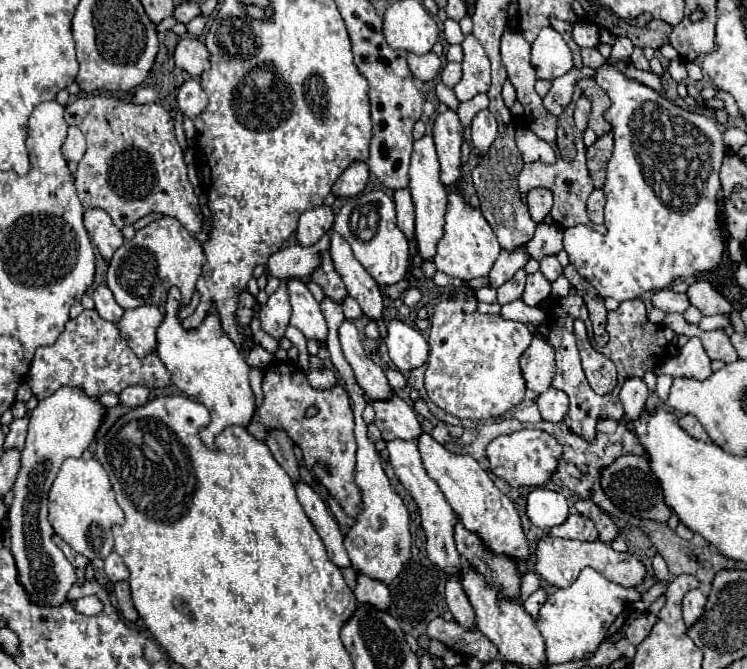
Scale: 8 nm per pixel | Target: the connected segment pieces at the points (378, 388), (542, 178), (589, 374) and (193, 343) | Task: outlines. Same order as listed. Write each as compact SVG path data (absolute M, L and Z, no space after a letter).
M343 321L343 325L339 327L339 339L343 345L343 353L345 359L349 361L357 383L361 385L361 389L365 391L365 395L371 401L387 401L393 395L393 389L383 373L381 367L377 367L363 351L359 335L357 335L357 327L351 321Z
M577 137L577 159L573 161L563 161L557 155L557 161L553 165L543 165L543 163L527 163L519 175L519 191L521 193L529 193L529 189L535 187L547 187L553 191L555 195L555 205L551 209L551 217L555 223L563 225L563 227L573 227L573 225L587 225L591 229L601 229L601 233L605 231L605 227L597 227L595 223L589 221L587 217L587 199L589 193L595 189L593 181L589 177L587 165L585 165L585 145L583 145L583 137Z
M581 319L575 321L575 335L577 335L579 355L583 361L583 371L585 371L585 377L589 381L591 389L597 395L611 393L617 385L617 371L615 371L613 361L591 347L585 323Z
M171 287L165 305L165 319L157 329L157 355L171 373L171 383L179 387L187 397L201 401L209 409L211 423L199 431L199 437L209 449L217 449L213 441L225 427L247 427L255 415L257 405L249 385L249 365L245 363L245 357L237 351L233 341L221 331L219 317L215 313L207 315L199 329L185 331L177 319L179 301L179 291Z

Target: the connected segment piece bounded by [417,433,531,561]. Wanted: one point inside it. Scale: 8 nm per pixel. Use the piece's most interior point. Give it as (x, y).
(479, 505)

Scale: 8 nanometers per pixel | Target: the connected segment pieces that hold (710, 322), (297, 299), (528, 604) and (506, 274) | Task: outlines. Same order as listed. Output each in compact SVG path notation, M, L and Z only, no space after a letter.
M711 315L711 317L703 317L703 323L701 323L701 327L703 327L703 331L713 331L713 329L725 329L725 327L729 327L731 323L727 321L727 317L723 317L723 315Z
M289 279L287 289L291 297L291 307L293 307L291 325L297 327L307 339L313 339L319 343L327 341L325 317L321 313L319 303L313 299L311 291L307 289L307 285L297 279Z
M539 587L533 595L529 595L527 601L523 601L523 609L535 619L537 613L539 613L539 609L541 609L541 605L547 601L547 597L549 597L549 593L543 587Z
M517 247L513 251L501 251L499 253L499 259L495 261L491 273L489 273L489 279L491 279L491 287L501 287L503 283L507 283L515 273L517 269L525 267L529 261L529 255L525 253L525 249Z

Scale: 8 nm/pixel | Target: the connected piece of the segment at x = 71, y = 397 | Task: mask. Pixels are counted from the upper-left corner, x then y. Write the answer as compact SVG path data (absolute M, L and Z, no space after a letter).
M61 387L53 395L41 399L39 405L29 413L29 433L27 433L27 443L23 447L21 471L19 471L17 481L13 485L15 497L13 497L13 503L11 503L11 509L9 509L9 521L11 521L9 531L11 531L11 553L13 553L15 563L17 563L19 581L29 591L33 603L61 605L67 599L71 585L77 581L73 565L65 559L61 549L51 539L53 527L47 521L47 513L49 513L47 495L49 495L49 489L51 489L63 461L69 459L69 457L81 457L83 451L91 445L97 429L101 427L101 423L105 419L105 411L107 411L107 407L97 397L89 397L81 387Z

